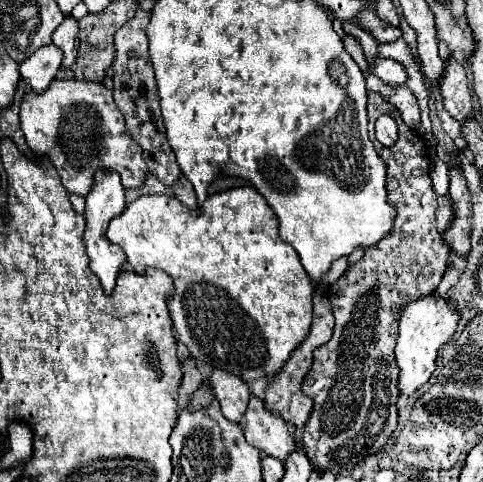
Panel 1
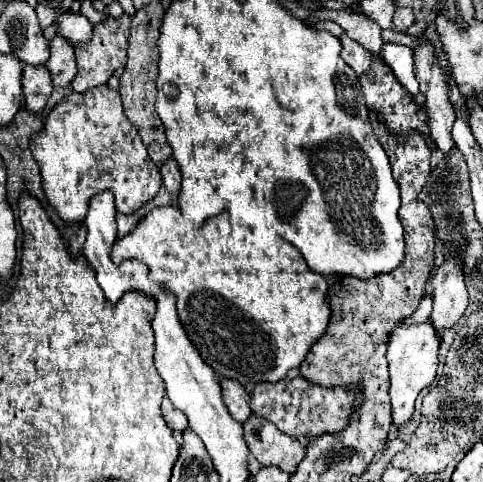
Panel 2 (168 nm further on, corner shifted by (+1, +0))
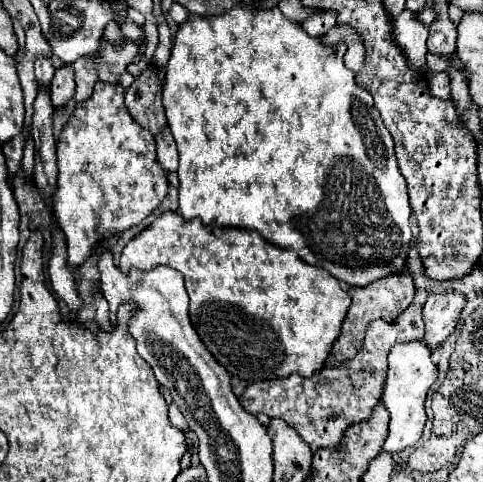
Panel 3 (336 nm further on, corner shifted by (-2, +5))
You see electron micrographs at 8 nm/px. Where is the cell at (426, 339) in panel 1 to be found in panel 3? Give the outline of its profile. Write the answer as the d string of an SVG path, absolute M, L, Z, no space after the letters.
M423 340L409 342L409 344L395 344L391 348L387 382L381 396L381 402L389 412L389 434L383 444L383 452L387 454L401 452L413 446L421 438L423 426L427 422L423 404L435 380L437 380L437 366L431 362L431 350L427 350L427 344Z

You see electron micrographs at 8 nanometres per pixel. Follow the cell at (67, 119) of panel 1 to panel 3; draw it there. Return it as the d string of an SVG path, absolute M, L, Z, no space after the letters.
M101 82L95 86L95 94L87 102L77 104L75 114L63 128L61 140L57 142L59 194L55 194L55 216L67 236L67 262L75 268L79 268L95 252L99 242L141 224L141 220L145 220L167 196L167 170L157 162L155 138L131 118L123 98L125 90L121 84L111 86Z

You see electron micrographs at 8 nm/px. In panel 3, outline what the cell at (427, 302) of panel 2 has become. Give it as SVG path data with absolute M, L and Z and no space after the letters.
M417 304L407 306L395 320L373 320L367 328L367 338L359 354L351 360L345 360L339 366L325 366L319 374L309 378L305 376L287 376L275 380L255 381L241 394L241 406L251 414L267 414L269 418L281 418L289 426L295 426L299 436L313 448L337 446L343 438L343 432L357 422L363 422L371 416L375 404L381 398L383 378L387 372L387 354L395 342L421 340L425 334L421 308Z

